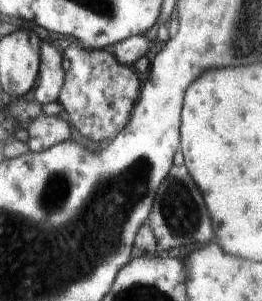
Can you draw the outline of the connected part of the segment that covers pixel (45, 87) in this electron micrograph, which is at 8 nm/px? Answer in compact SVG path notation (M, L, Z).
M46 41L41 47L40 84L36 89L35 99L42 104L60 102L63 88L66 85L68 71L65 71L65 56Z

